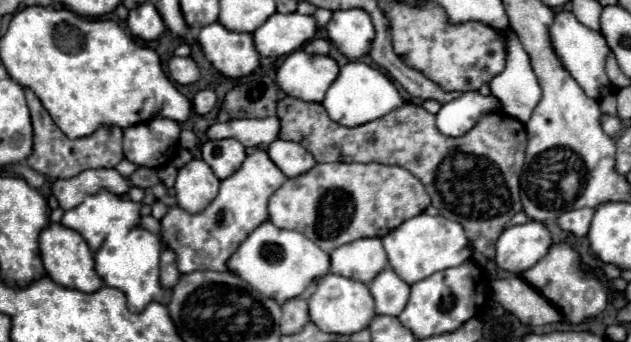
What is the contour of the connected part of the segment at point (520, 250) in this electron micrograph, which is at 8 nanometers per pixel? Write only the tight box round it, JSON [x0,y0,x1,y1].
[496,220,552,274]

